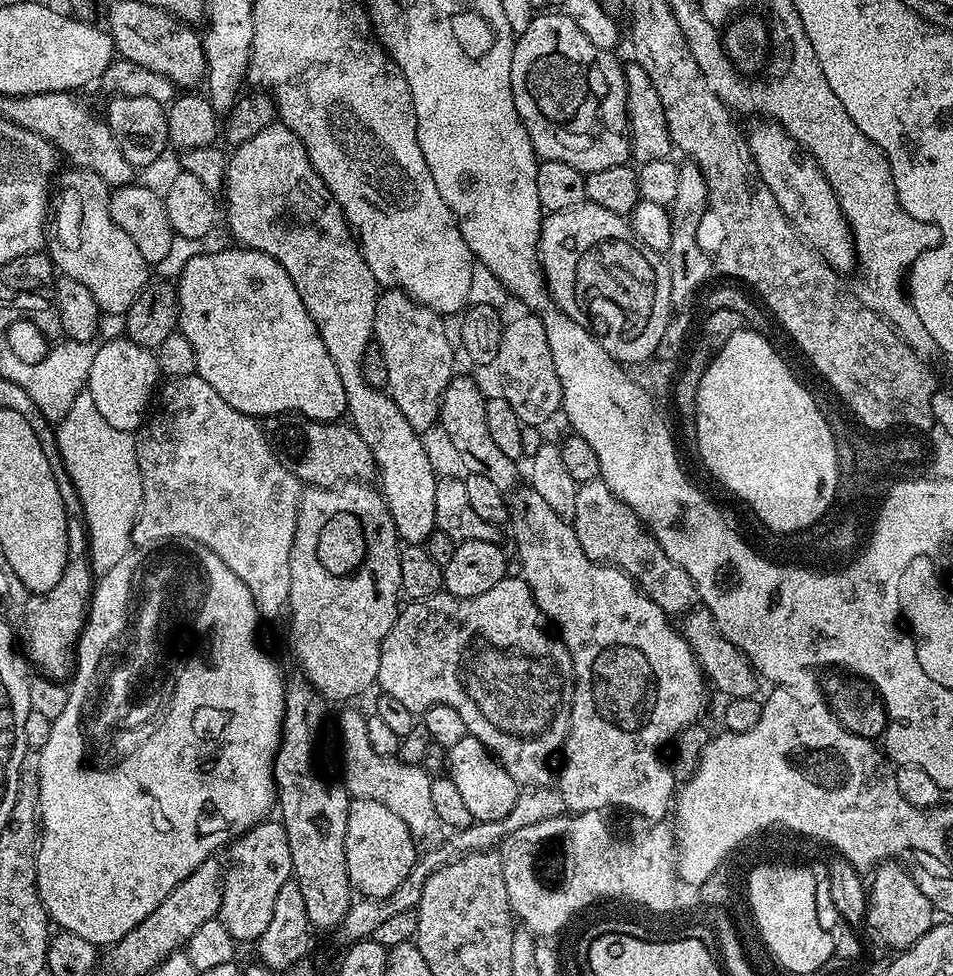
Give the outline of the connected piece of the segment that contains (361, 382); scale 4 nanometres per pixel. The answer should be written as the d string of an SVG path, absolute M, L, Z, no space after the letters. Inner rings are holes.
M273 122L270 126L266 126L266 130L258 130L258 134L254 134L254 138L250 138L250 142L242 142L231 149L228 156L226 178L224 179L223 195L225 197L228 196L228 232L236 239L233 241L237 245L246 248L257 248L259 252L270 254L282 266L282 270L286 270L286 274L290 274L290 282L294 282L294 290L298 290L298 298L302 298L302 302L306 306L310 318L314 318L314 326L318 326L318 334L322 338L322 342L326 342L326 350L330 350L330 359L334 362L334 366L338 366L338 378L342 378L342 390L346 390L346 402L348 403L347 419L350 421L352 427L358 430L358 434L362 434L362 438L366 438L366 446L370 446L370 454L374 454L378 481L380 480L378 488L385 502L388 503L390 518L396 527L397 537L404 544L423 545L424 541L430 538L430 534L437 531L434 494L438 472L432 469L432 460L428 457L428 452L424 449L423 442L420 441L423 440L421 433L416 432L414 426L410 426L410 422L406 422L406 417L402 414L402 410L398 410L398 406L392 401L387 391L370 386L370 382L366 382L366 378L362 374L364 355L374 340L372 331L374 330L374 306L376 305L376 297L378 295L378 285L374 274L370 274L370 266L366 266L366 262L362 258L359 244L353 239L354 233L349 228L347 220L344 219L344 211L341 210L338 202L330 194L326 182L322 182L322 178L314 170L314 166L302 146L298 134L294 134L287 126L279 122Z

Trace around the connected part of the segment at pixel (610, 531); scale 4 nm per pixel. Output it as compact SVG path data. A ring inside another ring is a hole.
M597 478L579 485L570 523L582 550L586 550L586 558L621 568L669 617L683 617L697 607L696 587L690 574L666 558L666 550L604 480Z

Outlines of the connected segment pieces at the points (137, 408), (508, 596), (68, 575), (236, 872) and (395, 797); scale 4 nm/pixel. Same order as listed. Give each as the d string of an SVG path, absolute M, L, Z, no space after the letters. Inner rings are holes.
M121 336L103 341L90 367L86 390L110 426L123 432L135 433L147 419L158 378L160 371L155 355L149 349Z
M505 575L504 580L498 582L498 586L493 586L491 590L486 590L486 594L480 594L474 598L458 598L441 590L421 600L408 600L397 611L394 626L382 642L382 650L378 658L376 684L383 695L394 698L398 702L403 702L411 712L417 714L424 713L431 704L441 704L442 706L450 706L453 710L458 710L462 722L466 722L468 735L478 738L478 742L482 742L482 746L488 748L488 751L495 756L497 762L504 767L506 774L510 774L510 778L516 780L517 785L536 786L541 783L540 768L532 761L532 752L559 753L565 738L568 736L572 659L568 653L568 647L546 627L546 617L541 614L540 607L536 604L530 586L519 575L512 575Z
M76 552L69 553L60 584L54 586L50 594L29 595L22 611L23 651L31 667L47 680L71 681L76 670L76 650L80 646L80 635L84 633L84 622L88 619L94 591L94 573L91 567L82 569L79 556Z
M279 819L262 820L249 832L243 832L231 841L231 848L232 857L228 860L229 868L227 864L224 872L224 889L218 918L232 935L233 941L256 942L262 934L266 934L266 926L270 926L278 890L282 890L282 886L286 886L293 879L286 830Z
M348 708L340 716L340 768L344 771L342 783L349 797L358 800L382 802L386 810L398 814L402 822L412 832L413 837L421 838L437 823L434 806L430 802L430 777L420 766L404 764L402 761L370 750L366 738L366 716L356 708Z

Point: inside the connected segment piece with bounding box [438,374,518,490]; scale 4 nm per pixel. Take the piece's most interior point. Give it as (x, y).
(462, 411)

